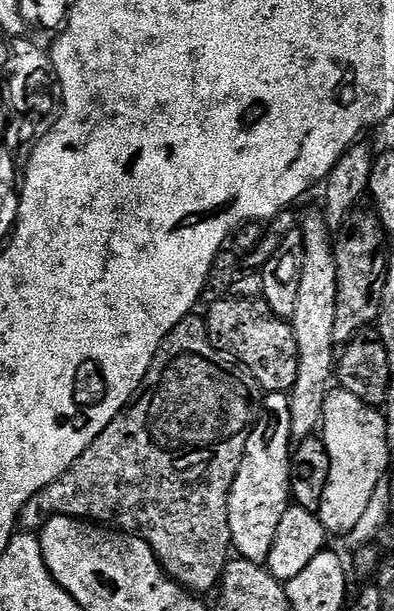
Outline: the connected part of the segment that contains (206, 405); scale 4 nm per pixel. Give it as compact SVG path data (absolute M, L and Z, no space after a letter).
M197 316L184 317L165 336L137 396L55 483L27 499L19 525L25 531L39 531L52 517L79 517L141 537L157 556L161 568L178 585L205 595L208 589L218 588L221 574L231 560L229 492L241 466L249 433L257 423L259 397L257 401L253 376L216 349L209 339L206 318Z

